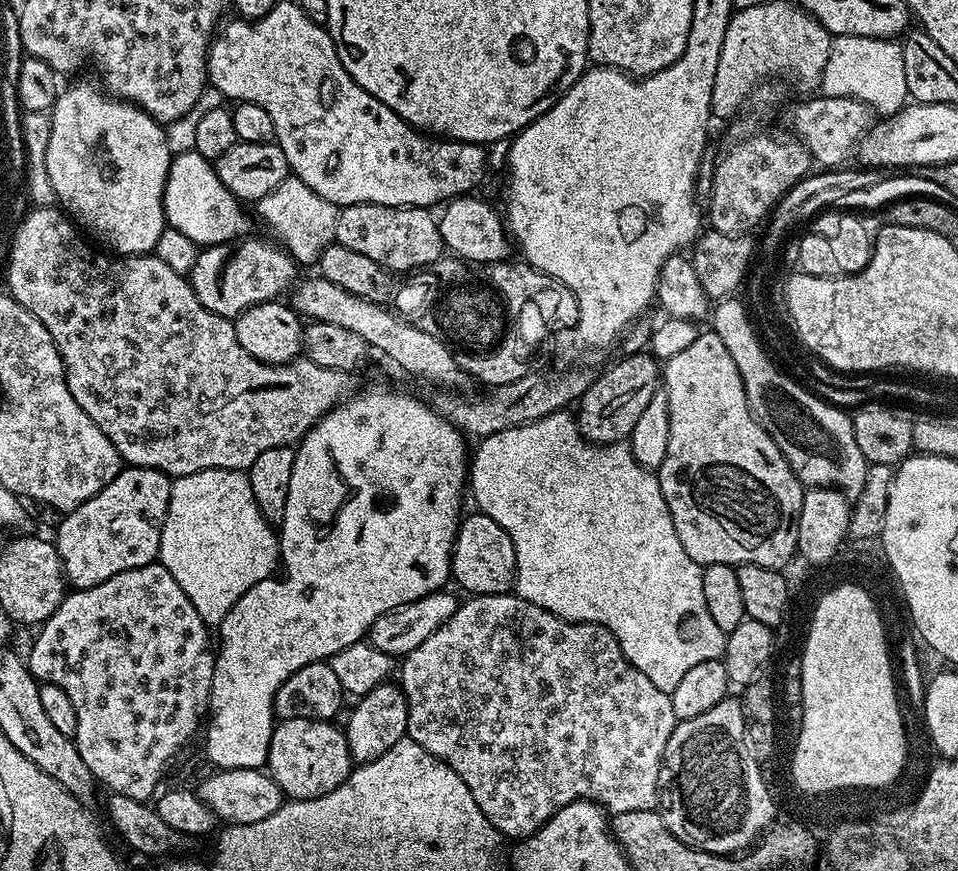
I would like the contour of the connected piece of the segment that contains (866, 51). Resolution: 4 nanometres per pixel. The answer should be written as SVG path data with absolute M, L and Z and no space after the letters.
M865 36L835 37L818 88L826 96L845 96L860 100L868 105L873 113L895 114L905 107L909 99L903 47L895 39L879 40Z

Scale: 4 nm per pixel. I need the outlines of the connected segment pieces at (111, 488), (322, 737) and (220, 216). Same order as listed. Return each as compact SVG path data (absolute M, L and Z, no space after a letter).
M124 466L102 491L71 509L54 535L65 581L79 590L98 586L119 572L157 563L171 489L172 480L165 472Z
M280 720L272 729L266 771L288 800L330 794L352 773L354 761L343 731L326 720Z
M194 150L177 151L168 167L164 186L164 219L167 227L180 231L197 246L227 244L229 240L247 237L251 220L244 214L245 205L222 186L213 161L202 158Z

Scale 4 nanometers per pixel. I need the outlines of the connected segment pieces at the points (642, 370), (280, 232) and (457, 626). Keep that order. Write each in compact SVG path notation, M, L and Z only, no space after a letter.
M647 351L628 354L623 357L617 364L612 364L604 373L597 375L593 379L592 385L586 389L583 396L578 401L580 416L578 412L578 427L581 436L590 444L604 445L627 441L632 435L635 424L638 423L638 417L642 415L642 410L646 410L650 398L658 395L658 385L662 380L662 368L655 356Z
M289 175L270 194L266 194L258 202L260 216L276 231L276 236L289 256L297 265L315 265L327 247L330 247L336 239L336 227L338 226L338 214L340 208L332 204L326 198L322 198L306 182L302 182L297 176Z
M494 594L493 596L472 596L468 601L461 603L454 610L454 614L442 626L438 626L438 630L434 630L434 634L430 634L430 638L426 638L426 642L422 642L422 646L418 646L414 650L410 650L408 656L403 657L402 663L398 668L398 683L404 689L404 697L408 703L408 730L407 739L418 742L418 746L422 746L430 754L434 754L442 762L446 762L453 770L454 774L458 774L458 778L462 778L462 782L466 782L466 786L470 790L470 794L474 794L474 802L478 802L478 810L482 810L482 814L486 814L486 818L495 826L496 831L501 837L516 836L515 838L523 838L531 836L533 832L545 827L549 823L548 820L560 813L562 806L566 806L575 800L592 800L601 808L609 813L618 812L651 812L658 804L658 774L660 773L660 759L666 750L666 742L670 742L670 734L676 728L678 723L674 714L674 706L672 705L672 697L669 693L658 690L658 686L654 686L654 682L650 682L650 678L646 678L646 674L642 674L634 665L628 661L622 650L619 648L618 642L615 640L614 634L610 630L598 624L579 624L566 621L561 616L556 616L552 612L548 612L542 606L538 606L534 602L524 600L521 596L515 594Z

